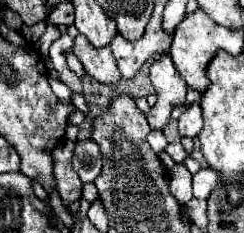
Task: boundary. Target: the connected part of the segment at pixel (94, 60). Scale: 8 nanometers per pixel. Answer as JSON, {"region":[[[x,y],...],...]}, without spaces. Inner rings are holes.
{"region":[[[79,34],[75,38],[73,52],[81,60],[85,72],[89,76],[93,76],[97,82],[101,82],[109,88],[117,88],[121,74],[119,74],[119,68],[113,60],[113,54],[109,48],[93,48],[93,44],[89,44],[89,40],[85,40],[85,36]]]}

